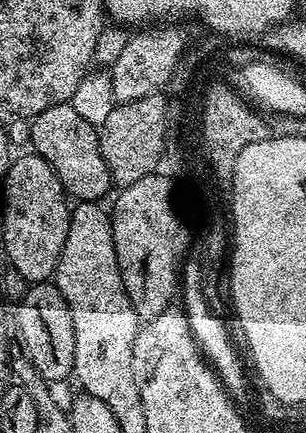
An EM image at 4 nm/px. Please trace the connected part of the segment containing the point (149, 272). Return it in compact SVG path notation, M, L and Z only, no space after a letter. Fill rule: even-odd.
M152 174L145 178L137 178L137 182L126 185L123 192L115 200L115 209L110 209L111 229L113 230L113 246L117 250L117 266L121 270L121 278L125 290L129 294L129 302L133 310L139 315L140 321L146 322L157 318L163 311L159 308L159 294L177 294L181 284L181 265L188 255L183 248L184 227L176 219L175 212L171 212L171 204L167 204L166 175Z

